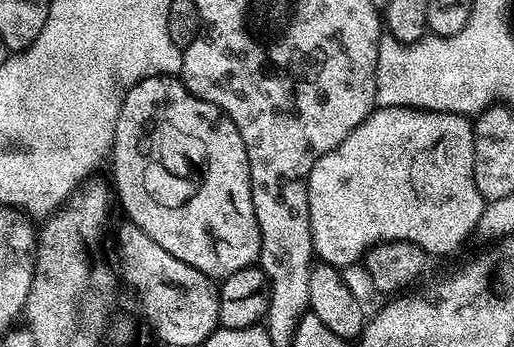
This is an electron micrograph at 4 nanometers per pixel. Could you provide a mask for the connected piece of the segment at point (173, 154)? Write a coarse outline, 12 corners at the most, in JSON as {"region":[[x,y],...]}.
{"region":[[174,76],[123,93],[126,219],[206,276],[261,234],[237,126]]}

